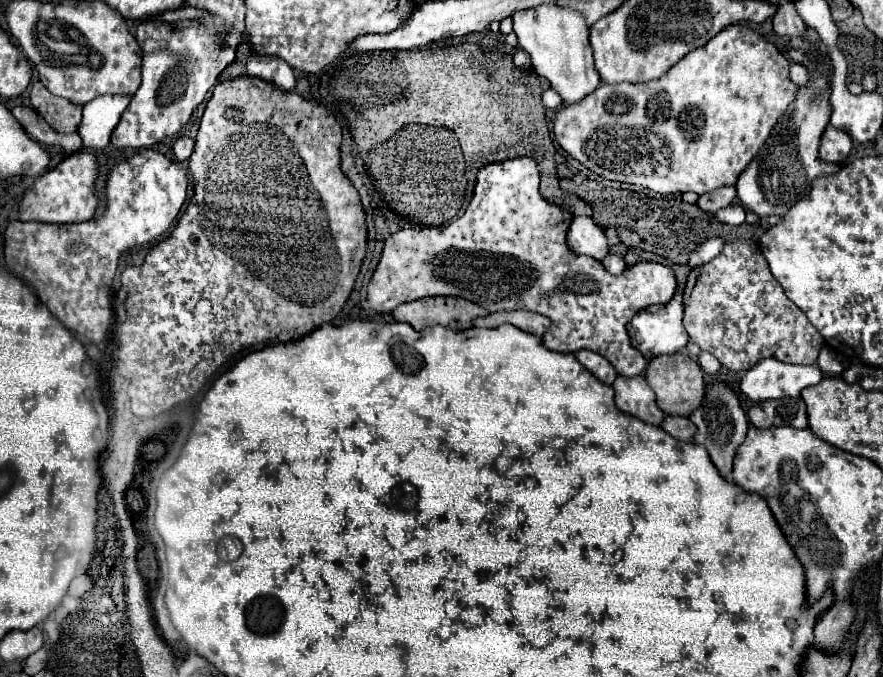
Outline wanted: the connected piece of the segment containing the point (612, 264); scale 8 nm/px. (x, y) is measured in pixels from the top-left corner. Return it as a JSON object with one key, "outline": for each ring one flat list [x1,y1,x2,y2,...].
{"outline":[[609,254,609,256,603,258,603,266,605,266,605,270,609,270,611,274,619,274,619,272,625,270,623,258,621,258,621,256,613,256,613,254]]}

